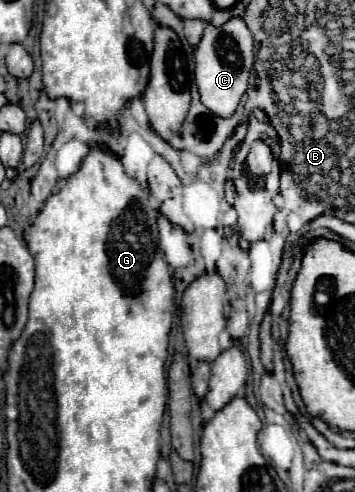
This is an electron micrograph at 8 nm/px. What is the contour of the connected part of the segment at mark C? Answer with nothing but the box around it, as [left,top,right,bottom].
[194,18,254,118]

